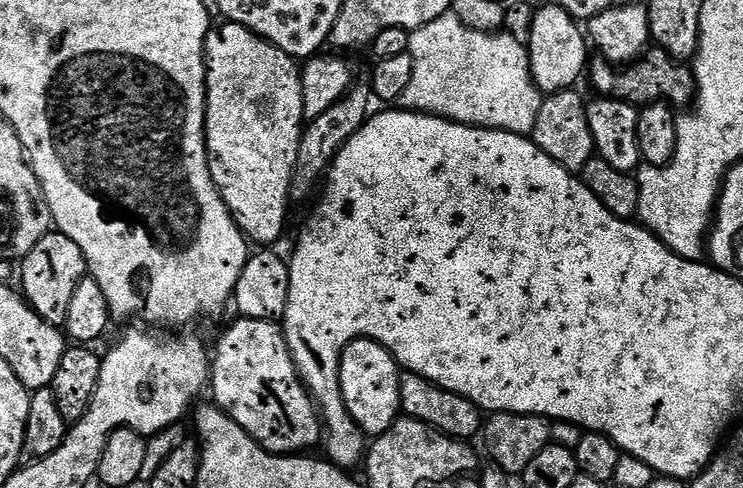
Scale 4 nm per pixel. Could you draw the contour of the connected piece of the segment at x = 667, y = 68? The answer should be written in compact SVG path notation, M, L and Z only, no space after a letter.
M655 46L649 47L641 59L623 66L609 64L603 58L593 59L590 64L590 76L591 72L592 88L596 91L593 93L612 96L627 104L643 106L667 102L673 109L684 110L694 100L693 69L687 63L673 60L670 54L666 54L666 50Z

